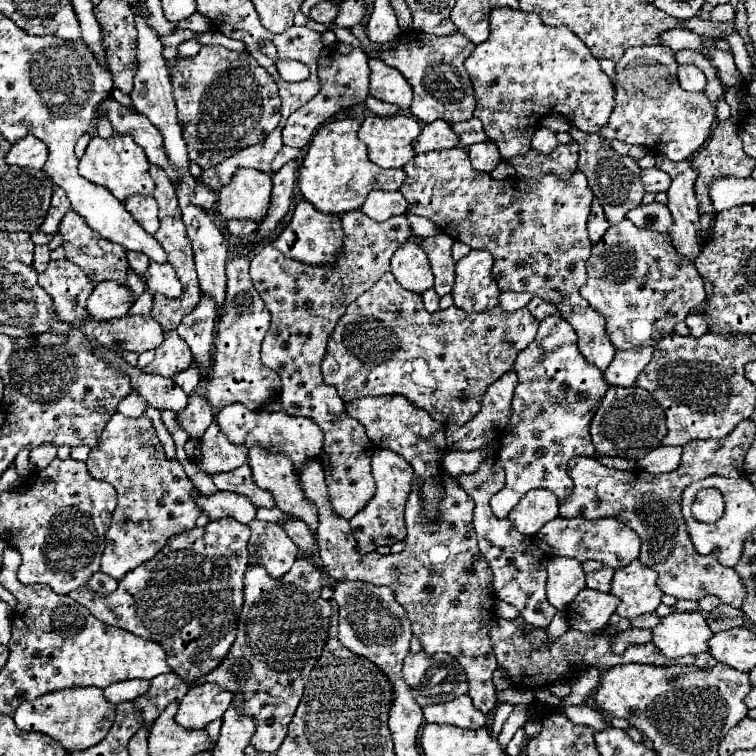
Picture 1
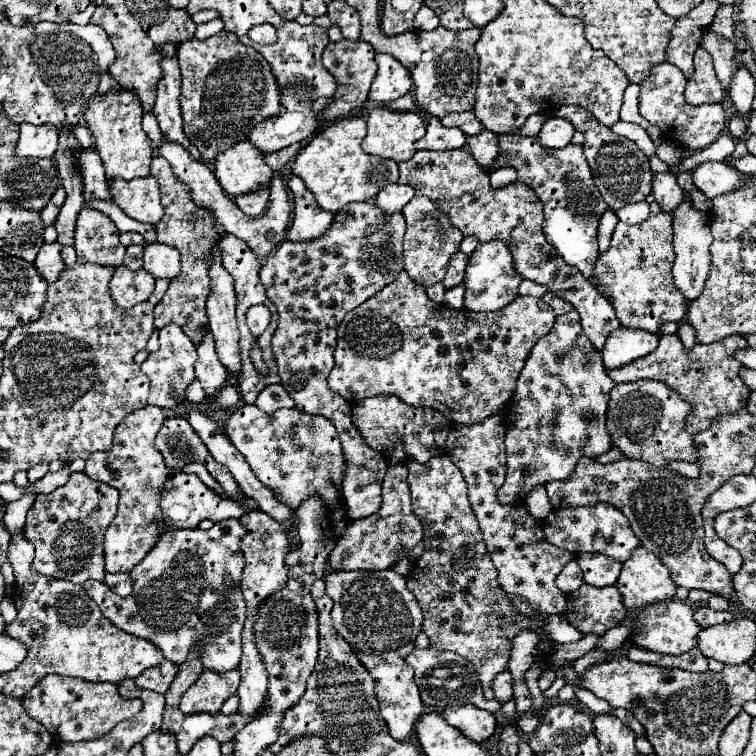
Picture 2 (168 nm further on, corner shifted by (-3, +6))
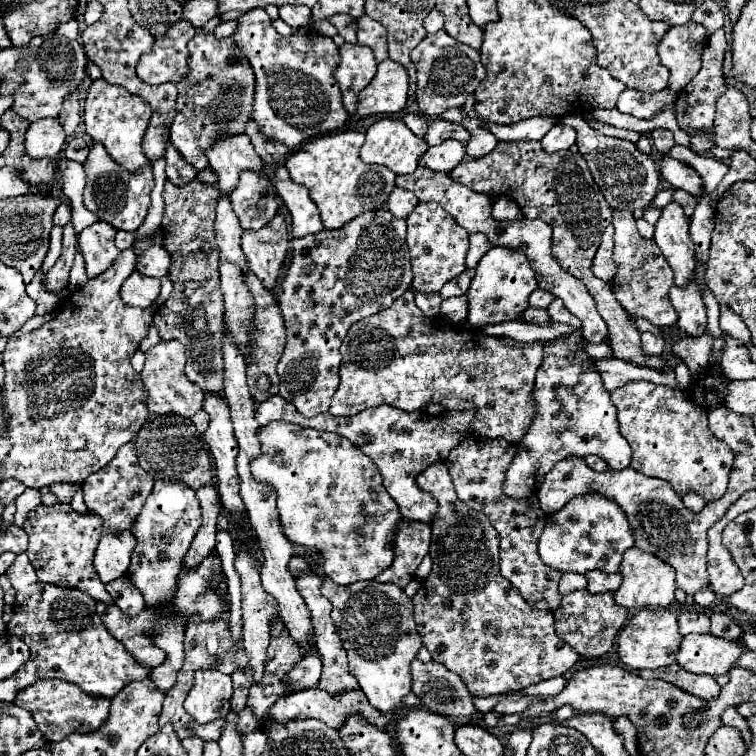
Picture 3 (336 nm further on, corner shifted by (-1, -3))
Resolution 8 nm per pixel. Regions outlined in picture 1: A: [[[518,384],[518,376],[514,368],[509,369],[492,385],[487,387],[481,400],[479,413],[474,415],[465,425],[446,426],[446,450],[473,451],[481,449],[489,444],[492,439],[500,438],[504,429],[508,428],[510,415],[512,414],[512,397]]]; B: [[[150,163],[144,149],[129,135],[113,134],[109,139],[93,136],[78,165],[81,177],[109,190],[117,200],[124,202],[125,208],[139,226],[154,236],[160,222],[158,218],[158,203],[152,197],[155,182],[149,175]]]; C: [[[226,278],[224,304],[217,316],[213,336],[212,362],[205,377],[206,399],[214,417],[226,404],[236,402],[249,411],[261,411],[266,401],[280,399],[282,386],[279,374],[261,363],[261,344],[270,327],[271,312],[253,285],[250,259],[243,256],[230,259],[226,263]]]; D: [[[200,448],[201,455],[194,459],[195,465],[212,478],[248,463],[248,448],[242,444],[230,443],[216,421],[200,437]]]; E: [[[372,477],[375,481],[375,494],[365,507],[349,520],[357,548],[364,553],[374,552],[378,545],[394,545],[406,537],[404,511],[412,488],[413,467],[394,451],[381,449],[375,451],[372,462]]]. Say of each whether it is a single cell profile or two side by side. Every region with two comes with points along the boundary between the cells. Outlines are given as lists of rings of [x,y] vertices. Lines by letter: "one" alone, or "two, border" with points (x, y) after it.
A: one
B: two, border (151, 195), (134, 194), (123, 201)
C: one
D: one
E: one

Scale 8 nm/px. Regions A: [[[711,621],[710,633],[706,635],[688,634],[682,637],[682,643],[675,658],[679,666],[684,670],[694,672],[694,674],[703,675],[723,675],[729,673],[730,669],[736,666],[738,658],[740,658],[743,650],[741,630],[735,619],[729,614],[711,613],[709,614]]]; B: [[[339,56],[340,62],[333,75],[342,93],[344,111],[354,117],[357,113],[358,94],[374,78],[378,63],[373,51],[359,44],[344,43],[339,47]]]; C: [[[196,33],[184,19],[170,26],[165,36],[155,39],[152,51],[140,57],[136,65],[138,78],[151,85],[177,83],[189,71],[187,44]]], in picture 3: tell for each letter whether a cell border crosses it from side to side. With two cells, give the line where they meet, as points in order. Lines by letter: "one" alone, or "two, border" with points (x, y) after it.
A: two, border (708, 633), (728, 639), (740, 639)
B: one
C: one

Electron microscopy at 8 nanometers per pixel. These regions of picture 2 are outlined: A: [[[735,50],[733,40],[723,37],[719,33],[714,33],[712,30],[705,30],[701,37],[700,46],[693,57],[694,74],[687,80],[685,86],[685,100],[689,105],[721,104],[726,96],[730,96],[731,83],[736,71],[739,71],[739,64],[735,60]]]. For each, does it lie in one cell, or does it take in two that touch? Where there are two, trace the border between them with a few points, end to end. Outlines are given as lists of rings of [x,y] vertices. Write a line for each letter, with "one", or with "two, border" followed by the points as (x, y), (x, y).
A: two, border (700, 46), (710, 55), (715, 75), (722, 85), (725, 96)

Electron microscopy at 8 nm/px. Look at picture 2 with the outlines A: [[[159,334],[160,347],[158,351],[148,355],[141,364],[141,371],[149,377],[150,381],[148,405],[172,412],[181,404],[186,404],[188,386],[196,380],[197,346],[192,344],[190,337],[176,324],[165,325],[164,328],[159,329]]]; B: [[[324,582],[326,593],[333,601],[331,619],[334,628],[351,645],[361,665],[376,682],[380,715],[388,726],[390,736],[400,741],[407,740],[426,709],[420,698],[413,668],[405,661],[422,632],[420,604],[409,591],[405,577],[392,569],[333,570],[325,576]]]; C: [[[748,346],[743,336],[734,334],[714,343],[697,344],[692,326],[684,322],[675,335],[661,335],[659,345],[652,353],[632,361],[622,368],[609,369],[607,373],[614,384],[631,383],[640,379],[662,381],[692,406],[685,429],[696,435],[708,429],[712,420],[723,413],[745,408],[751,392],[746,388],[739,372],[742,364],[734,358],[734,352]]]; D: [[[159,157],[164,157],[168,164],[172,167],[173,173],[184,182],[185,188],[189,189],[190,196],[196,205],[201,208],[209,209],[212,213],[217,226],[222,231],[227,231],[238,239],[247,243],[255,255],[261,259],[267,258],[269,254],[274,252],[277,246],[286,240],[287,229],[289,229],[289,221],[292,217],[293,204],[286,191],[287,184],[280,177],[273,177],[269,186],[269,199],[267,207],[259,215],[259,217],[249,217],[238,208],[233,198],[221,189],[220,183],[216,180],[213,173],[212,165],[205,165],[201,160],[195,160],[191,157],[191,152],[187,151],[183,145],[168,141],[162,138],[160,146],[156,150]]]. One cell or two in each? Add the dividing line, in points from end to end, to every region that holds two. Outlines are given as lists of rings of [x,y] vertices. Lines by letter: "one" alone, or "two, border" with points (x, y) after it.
A: one
B: one
C: two, border (677, 333), (679, 340), (687, 349), (697, 344)
D: one

